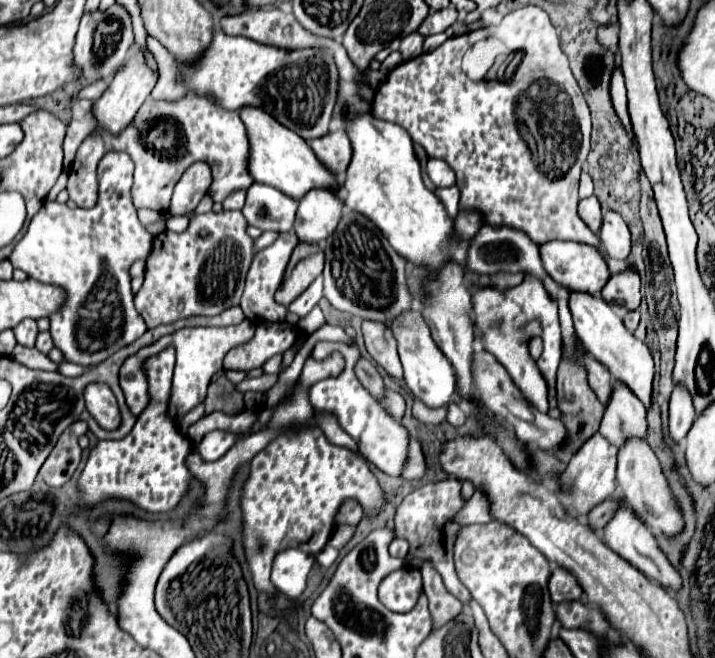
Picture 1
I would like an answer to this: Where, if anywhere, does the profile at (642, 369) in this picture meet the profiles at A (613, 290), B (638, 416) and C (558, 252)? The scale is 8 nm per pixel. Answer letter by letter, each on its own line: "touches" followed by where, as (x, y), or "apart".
A: touches (613, 304)
B: touches (630, 390)
C: touches (583, 291)

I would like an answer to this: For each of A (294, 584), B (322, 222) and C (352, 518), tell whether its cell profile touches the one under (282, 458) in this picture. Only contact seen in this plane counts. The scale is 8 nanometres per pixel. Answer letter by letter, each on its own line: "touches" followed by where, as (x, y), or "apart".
A: touches (276, 556)
B: apart
C: touches (347, 501)

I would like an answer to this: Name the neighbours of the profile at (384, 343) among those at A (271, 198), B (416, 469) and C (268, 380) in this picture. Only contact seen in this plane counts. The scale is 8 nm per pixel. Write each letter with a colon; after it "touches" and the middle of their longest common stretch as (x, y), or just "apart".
A: apart
B: apart
C: apart

